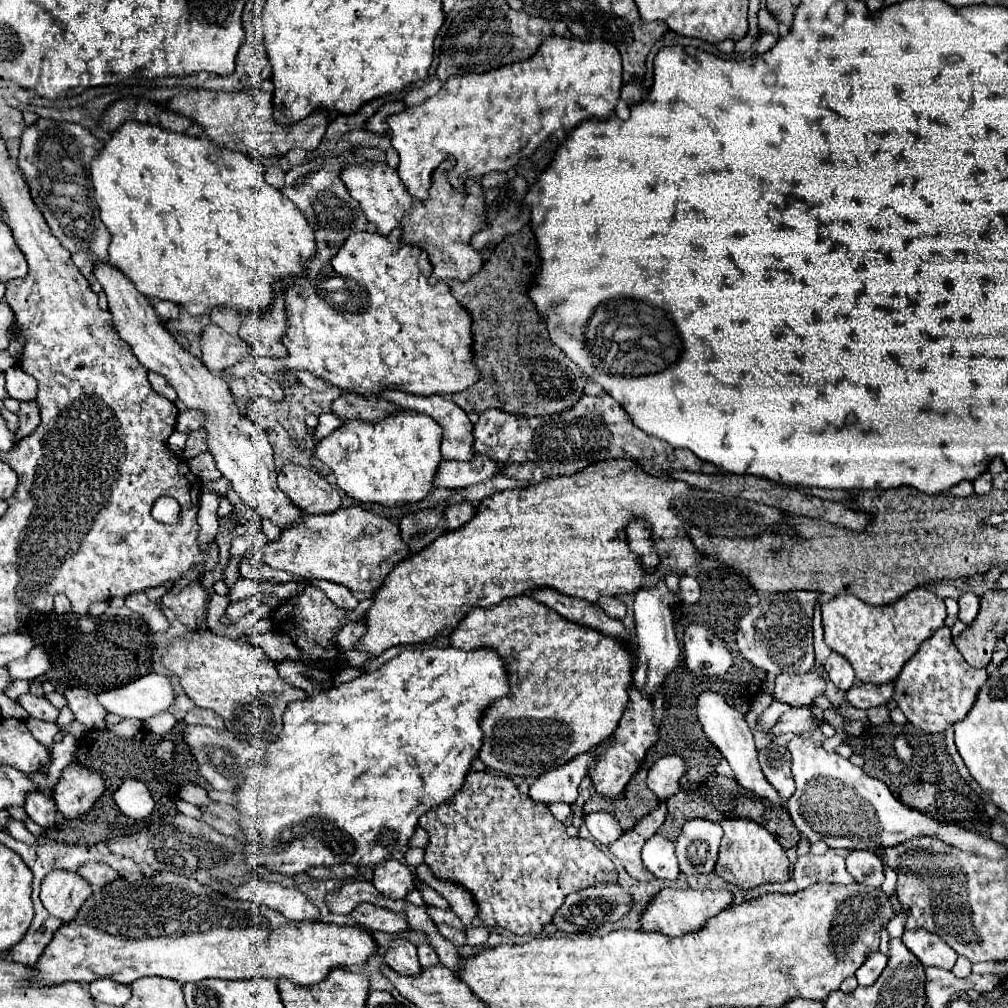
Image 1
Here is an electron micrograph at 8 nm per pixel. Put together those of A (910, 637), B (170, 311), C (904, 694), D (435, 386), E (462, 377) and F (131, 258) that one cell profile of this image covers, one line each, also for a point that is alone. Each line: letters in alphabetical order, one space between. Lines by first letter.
A
B
C
D E
F

